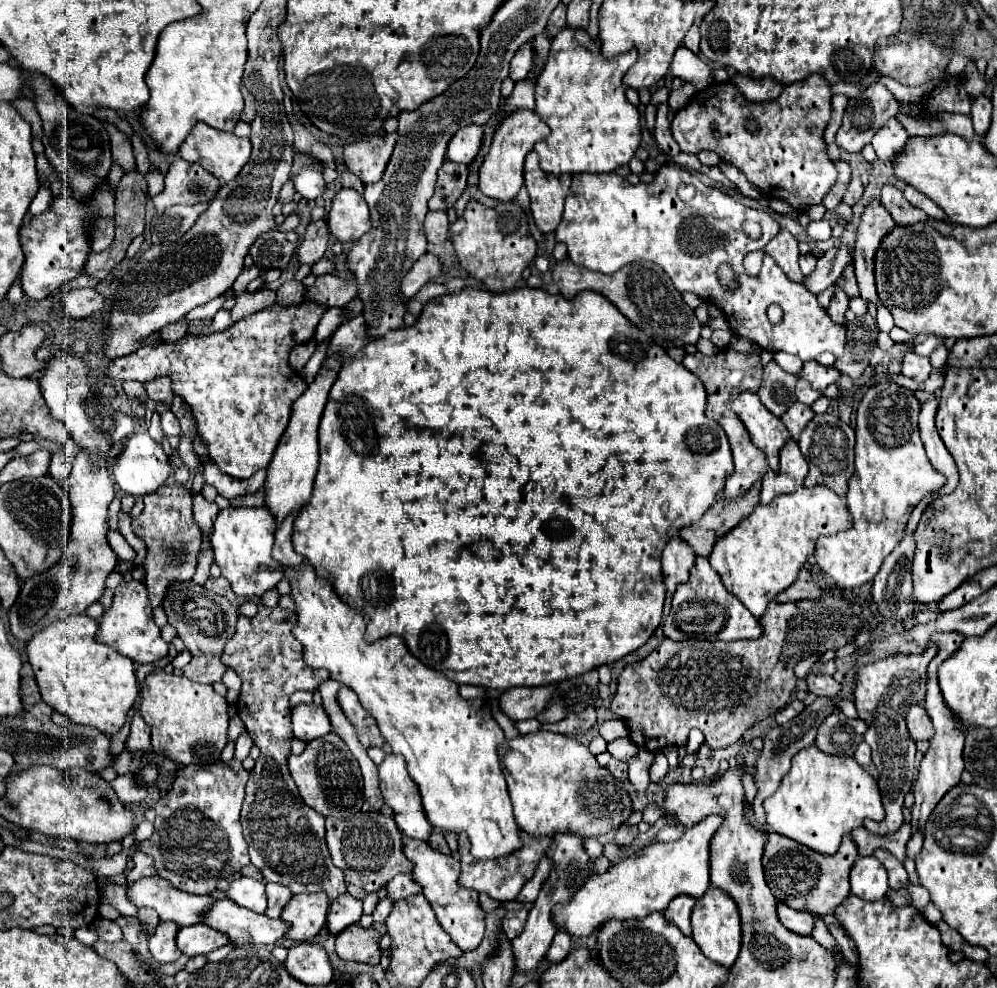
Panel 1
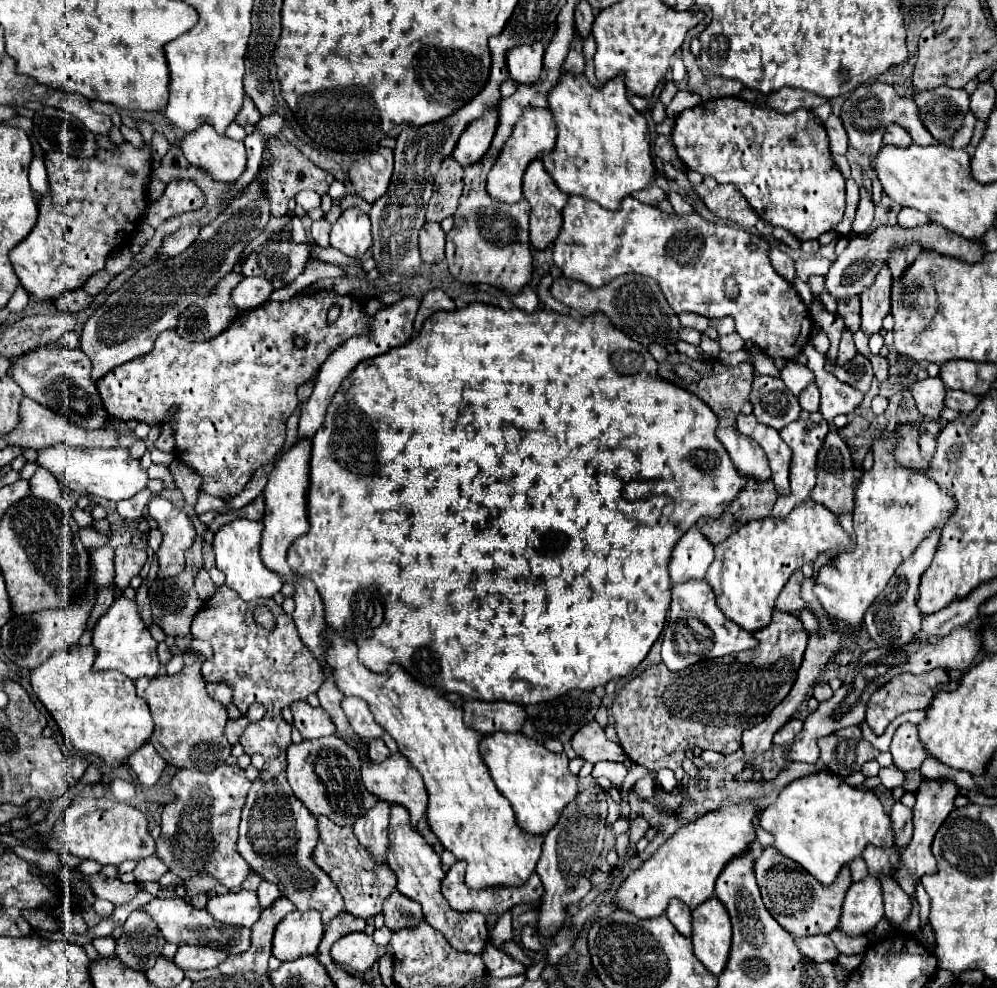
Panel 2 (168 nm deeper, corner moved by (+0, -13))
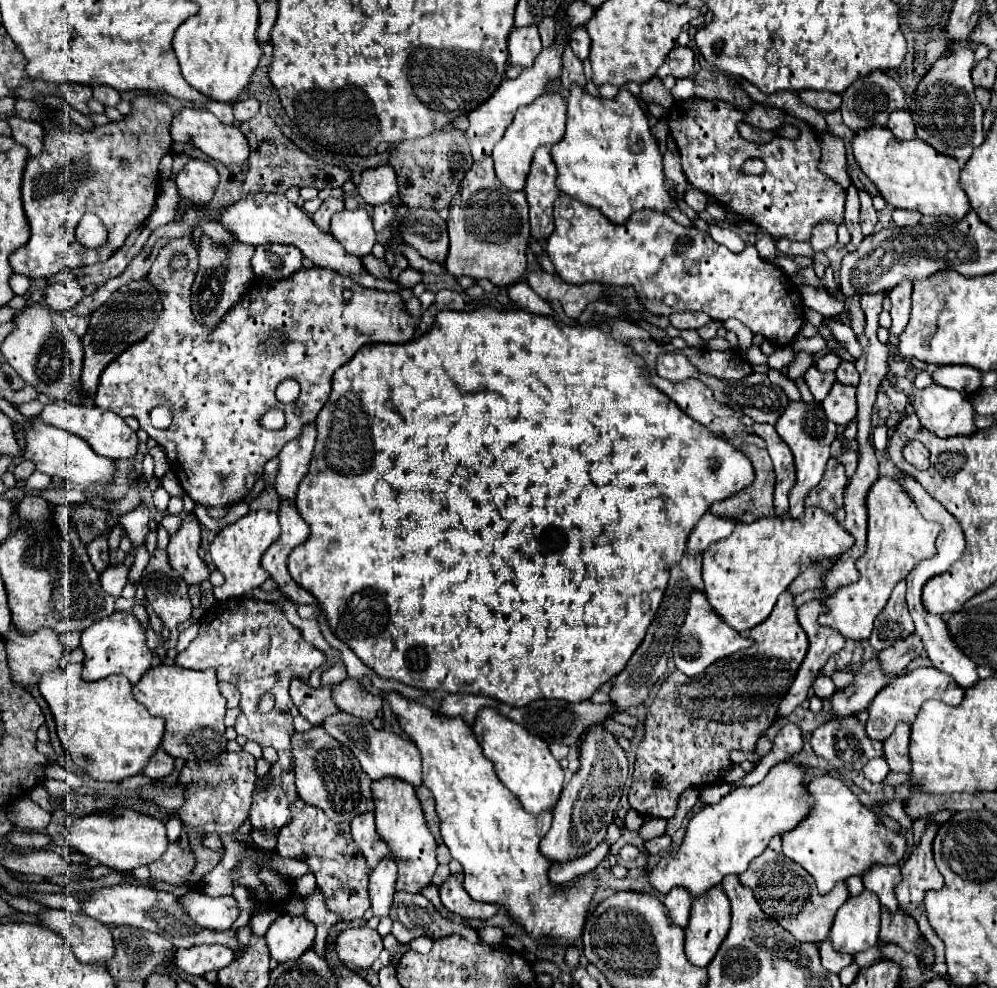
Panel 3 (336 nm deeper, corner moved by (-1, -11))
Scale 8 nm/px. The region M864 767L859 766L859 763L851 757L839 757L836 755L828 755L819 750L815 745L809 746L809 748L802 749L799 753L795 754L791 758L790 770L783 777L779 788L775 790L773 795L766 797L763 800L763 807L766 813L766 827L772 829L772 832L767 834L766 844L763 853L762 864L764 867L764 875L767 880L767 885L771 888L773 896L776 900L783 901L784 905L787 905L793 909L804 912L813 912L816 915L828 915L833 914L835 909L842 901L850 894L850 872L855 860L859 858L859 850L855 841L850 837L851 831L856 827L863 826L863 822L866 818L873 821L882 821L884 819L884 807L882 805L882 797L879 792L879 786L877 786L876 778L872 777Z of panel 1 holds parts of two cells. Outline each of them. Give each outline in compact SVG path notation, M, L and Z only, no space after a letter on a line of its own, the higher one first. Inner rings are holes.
M815 745L791 758L790 770L773 795L763 800L766 827L819 853L838 851L843 835L863 826L866 818L884 819L882 797L876 778L851 757L828 755Z
M767 834L762 864L767 885L776 900L793 909L813 912L816 915L833 914L850 894L850 872L859 850L850 834L843 835L837 852L827 855L796 843L784 835Z

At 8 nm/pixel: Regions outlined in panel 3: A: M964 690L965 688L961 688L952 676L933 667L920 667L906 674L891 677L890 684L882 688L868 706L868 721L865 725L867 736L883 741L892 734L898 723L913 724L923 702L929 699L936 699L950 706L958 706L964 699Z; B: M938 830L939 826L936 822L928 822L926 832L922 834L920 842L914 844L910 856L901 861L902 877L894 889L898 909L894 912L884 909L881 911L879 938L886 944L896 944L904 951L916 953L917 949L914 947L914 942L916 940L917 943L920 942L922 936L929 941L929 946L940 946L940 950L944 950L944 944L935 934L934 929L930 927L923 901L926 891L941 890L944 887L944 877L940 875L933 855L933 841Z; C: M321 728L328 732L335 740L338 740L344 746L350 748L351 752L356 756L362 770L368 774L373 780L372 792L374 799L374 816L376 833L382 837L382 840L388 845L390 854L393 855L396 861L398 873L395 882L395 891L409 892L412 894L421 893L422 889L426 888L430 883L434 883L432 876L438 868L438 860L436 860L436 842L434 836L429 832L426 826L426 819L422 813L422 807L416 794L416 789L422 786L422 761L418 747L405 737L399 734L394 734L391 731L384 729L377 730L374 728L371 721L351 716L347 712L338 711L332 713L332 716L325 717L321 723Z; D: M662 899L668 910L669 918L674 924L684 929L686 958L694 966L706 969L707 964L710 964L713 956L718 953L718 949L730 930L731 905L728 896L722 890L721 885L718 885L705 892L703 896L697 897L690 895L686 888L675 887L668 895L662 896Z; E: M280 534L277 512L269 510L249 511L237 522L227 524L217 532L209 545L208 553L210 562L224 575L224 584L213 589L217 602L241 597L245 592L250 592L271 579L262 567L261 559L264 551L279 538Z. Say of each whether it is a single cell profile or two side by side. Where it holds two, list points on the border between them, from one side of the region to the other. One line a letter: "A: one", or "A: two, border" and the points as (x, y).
A: one
B: two, border (898, 908), (915, 920), (917, 928), (922, 935)
C: two, border (373, 782), (386, 777), (395, 777), (403, 779), (414, 789)
D: two, border (693, 897), (689, 920), (685, 929)
E: one

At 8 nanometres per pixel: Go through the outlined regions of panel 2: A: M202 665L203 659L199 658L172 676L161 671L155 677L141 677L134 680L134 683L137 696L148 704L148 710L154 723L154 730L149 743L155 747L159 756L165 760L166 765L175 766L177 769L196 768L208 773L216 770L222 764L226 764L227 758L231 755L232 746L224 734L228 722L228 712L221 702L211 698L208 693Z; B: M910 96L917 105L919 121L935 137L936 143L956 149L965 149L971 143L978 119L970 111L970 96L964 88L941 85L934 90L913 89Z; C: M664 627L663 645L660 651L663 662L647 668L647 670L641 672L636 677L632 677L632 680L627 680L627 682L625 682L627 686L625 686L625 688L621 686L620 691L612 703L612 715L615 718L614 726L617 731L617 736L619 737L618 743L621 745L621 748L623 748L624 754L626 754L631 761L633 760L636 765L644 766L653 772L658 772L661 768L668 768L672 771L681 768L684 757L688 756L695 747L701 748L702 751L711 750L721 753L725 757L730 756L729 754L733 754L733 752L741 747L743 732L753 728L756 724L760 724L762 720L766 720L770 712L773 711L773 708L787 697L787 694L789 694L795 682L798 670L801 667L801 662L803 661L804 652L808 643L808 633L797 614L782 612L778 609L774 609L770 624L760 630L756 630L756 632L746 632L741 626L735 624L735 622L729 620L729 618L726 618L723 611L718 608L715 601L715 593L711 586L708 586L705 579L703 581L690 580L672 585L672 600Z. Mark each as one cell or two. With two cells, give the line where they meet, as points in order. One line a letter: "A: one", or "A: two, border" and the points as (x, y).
A: one
B: two, border (970, 111), (963, 119), (961, 128), (953, 136), (952, 146)
C: two, border (752, 632), (757, 643), (748, 649), (703, 659), (680, 671), (672, 671), (662, 662)

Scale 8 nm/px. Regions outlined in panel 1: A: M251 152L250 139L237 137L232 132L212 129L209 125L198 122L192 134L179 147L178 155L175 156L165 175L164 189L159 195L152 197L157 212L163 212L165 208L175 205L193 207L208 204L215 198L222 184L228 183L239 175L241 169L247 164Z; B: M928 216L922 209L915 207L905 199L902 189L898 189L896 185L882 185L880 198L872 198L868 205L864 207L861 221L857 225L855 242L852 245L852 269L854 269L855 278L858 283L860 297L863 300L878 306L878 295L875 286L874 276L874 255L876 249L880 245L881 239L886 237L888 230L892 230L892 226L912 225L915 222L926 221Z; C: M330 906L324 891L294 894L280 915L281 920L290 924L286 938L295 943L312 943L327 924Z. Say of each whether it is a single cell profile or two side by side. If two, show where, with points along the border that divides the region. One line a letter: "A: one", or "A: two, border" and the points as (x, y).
A: two, border (178, 153), (186, 160), (198, 162), (221, 184)
B: two, border (880, 197), (882, 205), (890, 214), (895, 224)
C: one

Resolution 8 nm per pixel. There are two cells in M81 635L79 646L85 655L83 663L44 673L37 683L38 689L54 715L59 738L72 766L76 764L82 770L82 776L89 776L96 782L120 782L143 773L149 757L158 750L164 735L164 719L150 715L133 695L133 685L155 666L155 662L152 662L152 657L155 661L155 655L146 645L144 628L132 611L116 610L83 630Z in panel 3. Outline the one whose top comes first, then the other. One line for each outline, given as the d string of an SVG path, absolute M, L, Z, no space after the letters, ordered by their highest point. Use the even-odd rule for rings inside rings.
M116 610L83 630L81 635L79 646L85 655L81 676L84 680L100 680L111 675L123 675L132 685L136 685L144 673L155 666L155 662L152 662L152 657L155 661L155 655L146 645L144 628L132 611Z
M83 663L58 668L44 673L38 681L38 689L47 702L57 724L59 738L71 764L78 766L82 776L96 782L120 782L125 778L143 773L149 757L158 750L164 735L165 721L149 714L146 707L134 698L133 685L123 675L111 675L100 680L84 680L81 676Z

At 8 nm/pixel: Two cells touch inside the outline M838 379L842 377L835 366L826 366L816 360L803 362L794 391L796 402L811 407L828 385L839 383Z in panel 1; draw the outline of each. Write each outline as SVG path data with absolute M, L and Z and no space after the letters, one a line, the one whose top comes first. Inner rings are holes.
M816 360L803 362L802 369L798 371L798 378L807 381L812 389L823 394L828 385L839 383L842 379L840 371L835 366L826 366Z
M798 378L794 393L796 402L808 407L811 407L815 400L819 399L822 395L821 392L812 389L811 385L801 378Z

